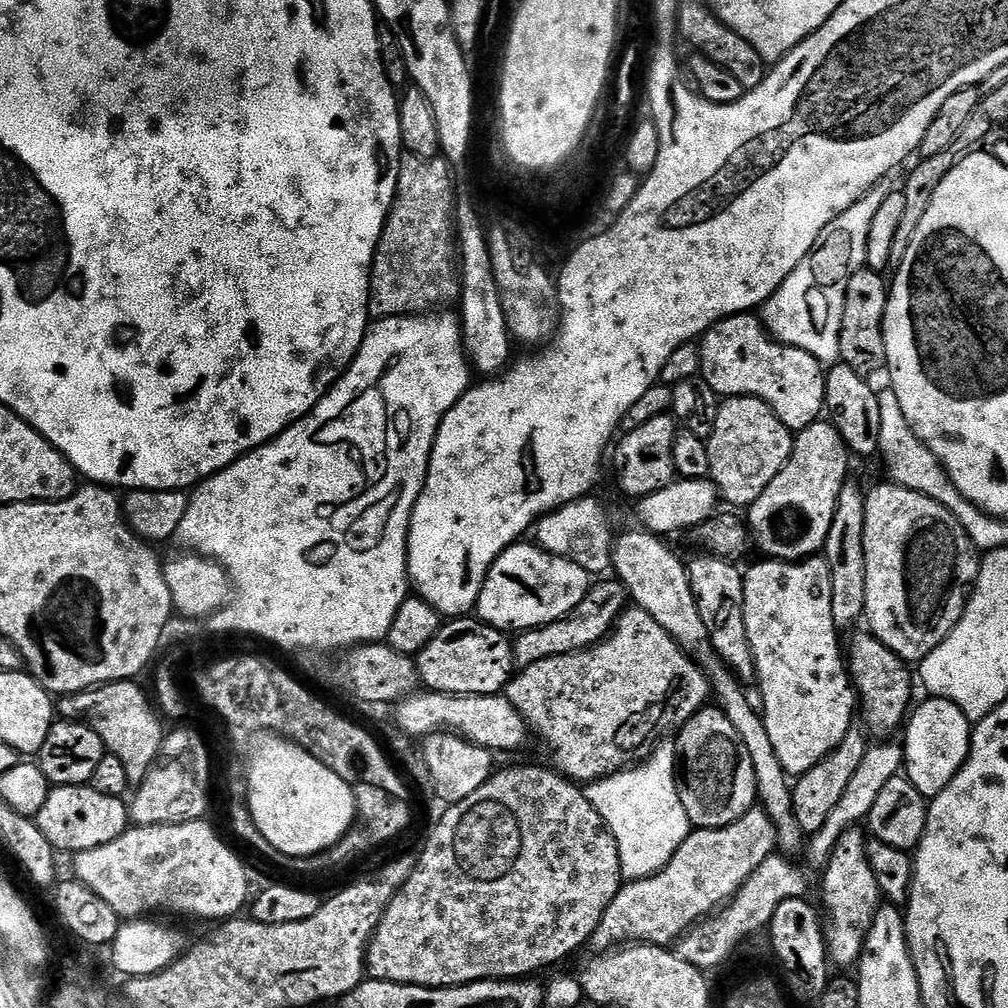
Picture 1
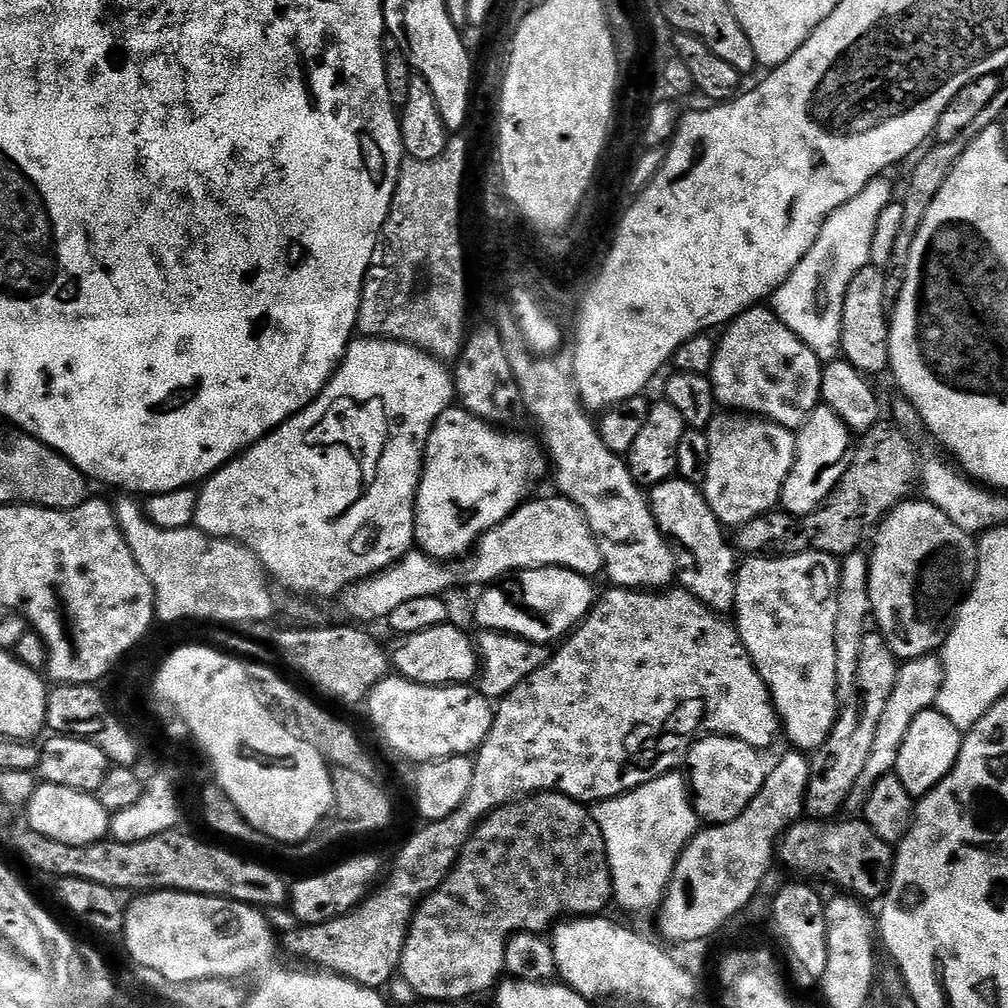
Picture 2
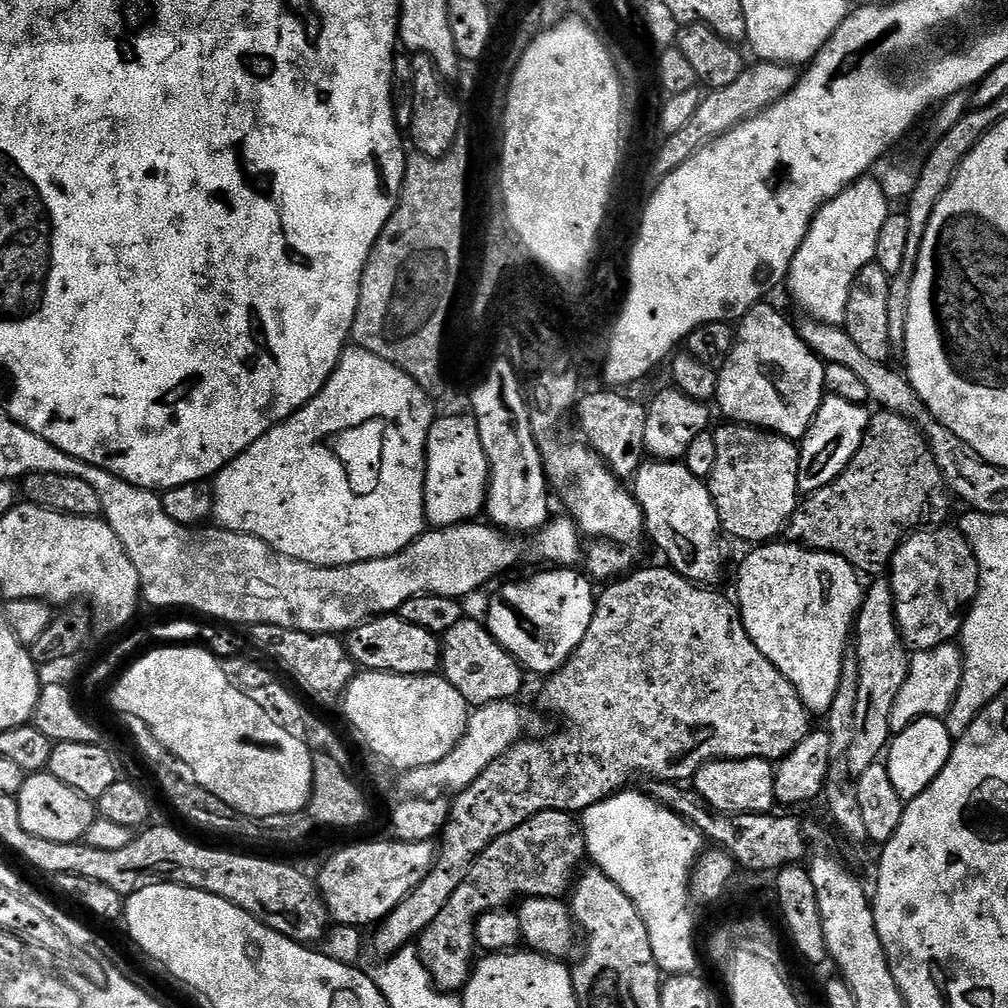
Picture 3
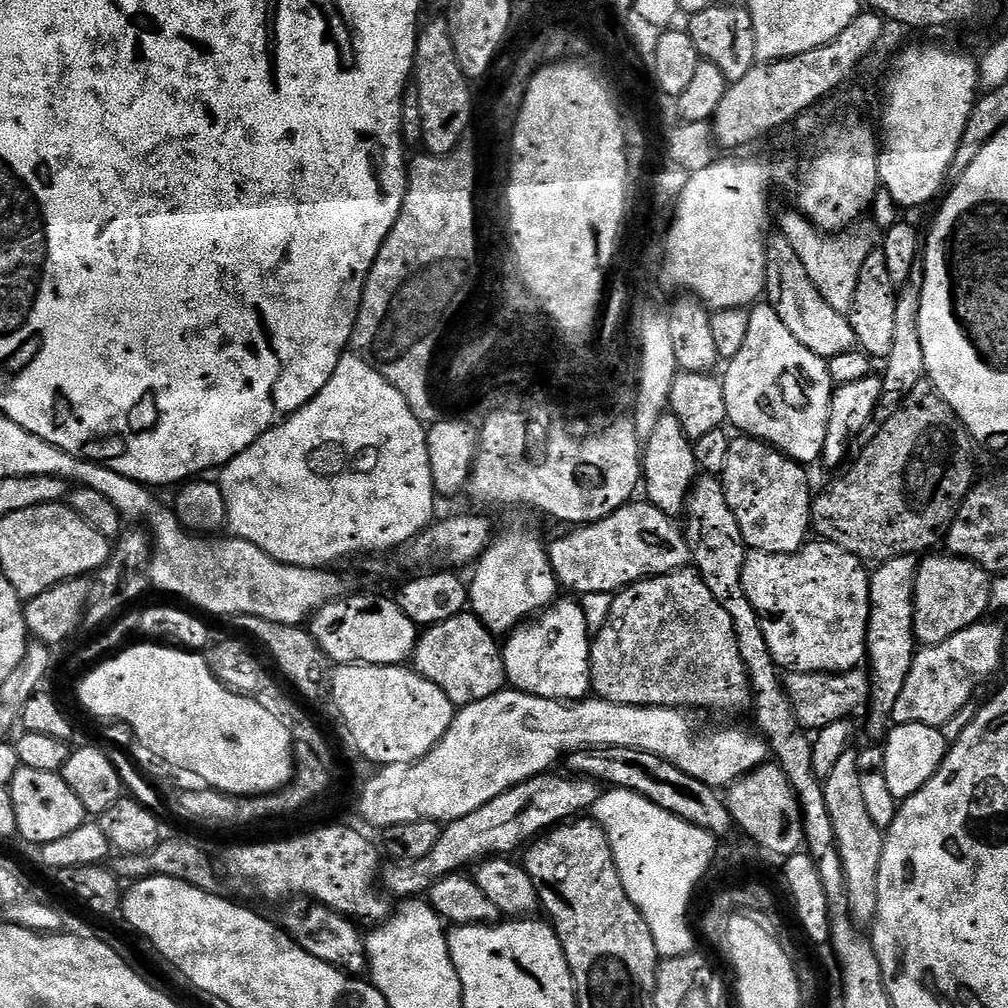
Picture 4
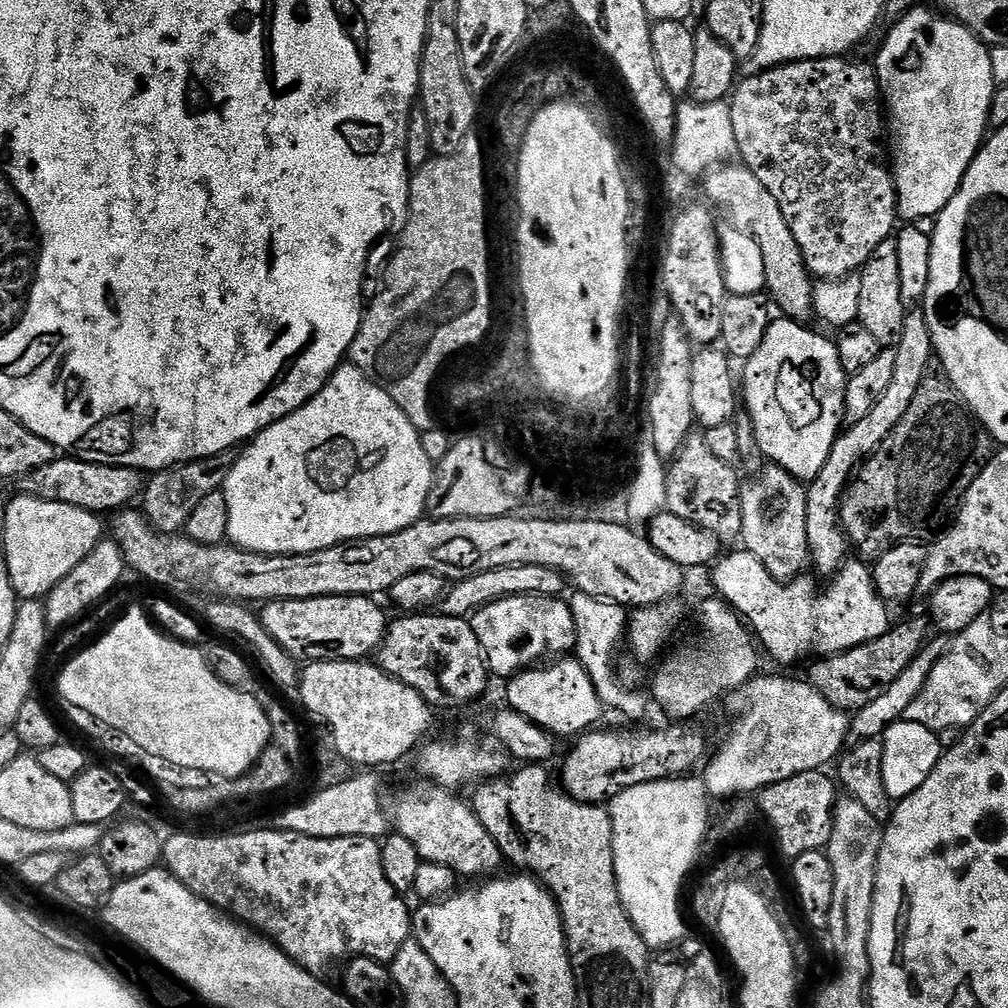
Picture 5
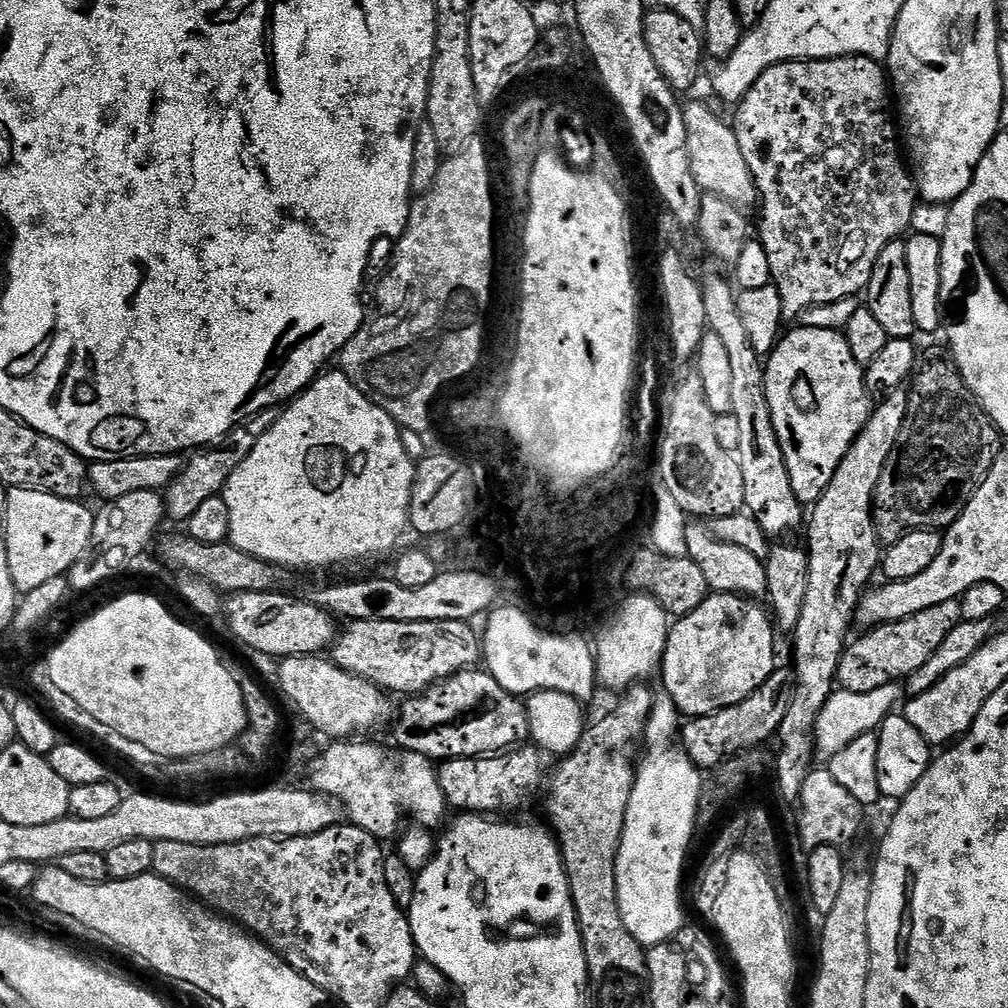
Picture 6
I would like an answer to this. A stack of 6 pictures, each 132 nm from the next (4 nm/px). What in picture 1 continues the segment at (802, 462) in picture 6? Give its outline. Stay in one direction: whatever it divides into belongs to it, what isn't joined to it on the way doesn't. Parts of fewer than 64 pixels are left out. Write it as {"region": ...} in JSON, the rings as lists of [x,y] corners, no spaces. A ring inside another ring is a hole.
{"region":[[[740,312],[737,316],[726,316],[722,320],[716,321],[707,332],[704,333],[699,341],[700,345],[700,375],[704,377],[706,383],[710,386],[710,390],[714,390],[716,395],[721,398],[730,396],[753,396],[762,402],[766,402],[770,406],[770,410],[774,410],[774,414],[787,428],[799,430],[808,428],[810,425],[817,423],[821,419],[822,413],[825,411],[824,406],[824,378],[826,375],[825,369],[819,364],[813,356],[806,354],[806,350],[798,350],[789,344],[781,344],[779,340],[772,339],[768,334],[768,329],[764,327],[761,317],[756,314]]]}

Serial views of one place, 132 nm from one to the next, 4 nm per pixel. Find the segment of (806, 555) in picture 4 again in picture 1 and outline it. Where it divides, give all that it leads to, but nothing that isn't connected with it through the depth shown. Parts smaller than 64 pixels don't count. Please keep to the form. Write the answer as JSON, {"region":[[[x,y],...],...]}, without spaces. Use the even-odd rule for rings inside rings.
{"region":[[[771,558],[761,559],[761,564],[753,566],[749,572],[743,573],[744,578],[744,626],[746,628],[746,638],[750,644],[752,651],[752,661],[756,663],[756,679],[755,683],[760,684],[760,700],[762,705],[762,715],[764,725],[766,726],[766,734],[770,734],[770,743],[774,745],[774,754],[778,754],[778,762],[782,762],[784,771],[789,777],[799,778],[802,774],[806,774],[810,770],[814,770],[814,766],[818,766],[818,762],[822,762],[828,755],[832,753],[842,742],[842,738],[852,727],[852,712],[857,711],[858,701],[855,691],[852,687],[852,681],[849,673],[846,671],[846,660],[842,655],[842,646],[838,644],[836,635],[838,629],[833,622],[833,614],[830,610],[830,566],[823,558],[809,558],[806,560],[797,560],[789,562],[786,560],[774,560]]]}

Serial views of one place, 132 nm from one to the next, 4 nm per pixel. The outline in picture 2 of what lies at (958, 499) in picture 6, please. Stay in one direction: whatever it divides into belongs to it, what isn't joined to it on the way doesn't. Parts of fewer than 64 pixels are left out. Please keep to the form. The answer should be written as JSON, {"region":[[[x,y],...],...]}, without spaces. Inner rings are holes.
{"region":[[[881,422],[871,428],[869,432],[863,433],[861,440],[864,441],[861,444],[859,441],[855,445],[852,465],[848,467],[846,474],[838,482],[838,486],[834,486],[831,494],[813,512],[805,516],[791,516],[790,513],[783,510],[773,510],[762,514],[735,529],[735,547],[748,558],[754,556],[797,556],[807,552],[825,552],[831,556],[843,558],[848,553],[857,551],[863,545],[860,543],[863,542],[864,535],[868,531],[869,535],[892,509],[909,499],[913,495],[912,487],[915,489],[918,484],[916,448],[904,437],[907,435],[899,427],[889,424]]]}

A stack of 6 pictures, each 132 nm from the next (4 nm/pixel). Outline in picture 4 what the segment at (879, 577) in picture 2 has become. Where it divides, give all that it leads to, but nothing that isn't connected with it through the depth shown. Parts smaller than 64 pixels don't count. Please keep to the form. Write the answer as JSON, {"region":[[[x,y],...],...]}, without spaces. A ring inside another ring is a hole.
{"region":[[[936,554],[925,555],[919,561],[914,586],[914,630],[917,641],[924,646],[946,642],[958,630],[981,623],[984,611],[992,604],[992,580],[986,569],[960,556],[932,555]]]}

